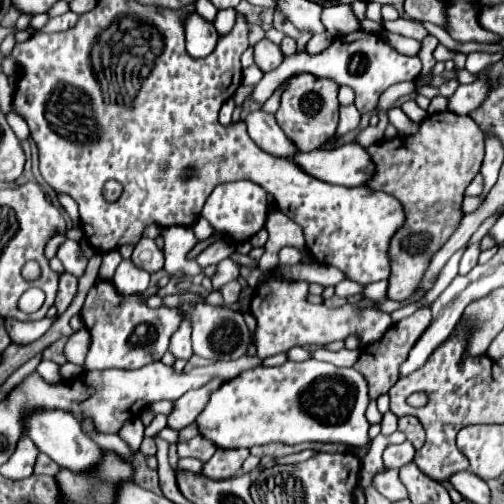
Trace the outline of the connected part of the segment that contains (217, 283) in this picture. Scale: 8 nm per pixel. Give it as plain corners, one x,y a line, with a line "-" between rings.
225,259
225,261
221,261
219,265
217,265
217,275
215,275
215,279
213,279
213,291
219,291
223,285
227,285
229,281
235,281
235,279
239,279
239,265
237,263
233,263
233,261
229,261
229,259

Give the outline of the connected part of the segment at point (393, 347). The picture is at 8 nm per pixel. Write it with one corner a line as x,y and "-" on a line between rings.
427,307
417,309
413,315
401,319
399,323
395,323
379,343
369,345
361,351
361,357
353,367
359,369
365,375
365,379
369,383
369,397
371,399
377,399
383,393
389,393
389,389
397,383
399,365
407,359
407,353
413,349
415,341
423,335
423,329
427,329
427,325
431,325
431,311

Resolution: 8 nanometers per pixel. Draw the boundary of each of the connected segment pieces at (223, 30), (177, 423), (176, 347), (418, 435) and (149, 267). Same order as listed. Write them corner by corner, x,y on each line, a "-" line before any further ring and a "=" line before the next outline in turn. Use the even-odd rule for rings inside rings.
221,9
217,13
217,19
215,19
215,29
219,35
227,35
231,33
233,25
235,25
235,19
237,19
237,11
235,9
=
213,377
207,385
195,389
195,391
187,391
181,399
177,399
175,409
169,415
169,427
179,431
179,429
187,427
189,423
193,423
197,419
197,415
201,413
201,409
207,405
209,393
213,389
217,389
219,385
223,385
223,381
225,379
221,379
221,377
=
183,321
181,327
177,329
177,333
171,337
171,353
177,359
189,359
193,355
193,349
191,349
191,325
187,325
187,321
=
407,415
401,417
399,419
399,431
403,431
407,435
407,441
411,441
415,449
419,449
425,443
423,425
415,417
407,417
=
139,239
139,243
133,249
131,261
139,269
145,269
149,273
155,273
155,271
161,271
163,269
165,257
163,257
163,249
159,249
153,239

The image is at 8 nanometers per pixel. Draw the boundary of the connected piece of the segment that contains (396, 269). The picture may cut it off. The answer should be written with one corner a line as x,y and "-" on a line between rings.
443,111
429,115
421,123
419,133
381,139
367,151
377,163
377,171
367,187
393,195
405,211
405,223
395,231
395,237
391,237
391,275
387,279
387,299
403,301
415,291
433,253
451,237
463,219
463,193
481,169
485,141
481,129
469,115
459,117
451,111

